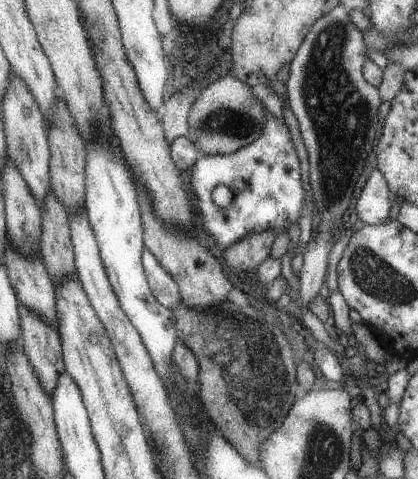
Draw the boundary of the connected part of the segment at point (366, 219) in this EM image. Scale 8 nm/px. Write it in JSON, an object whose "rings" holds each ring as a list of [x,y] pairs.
{"rings":[[[378,168],[374,169],[357,200],[355,210],[360,221],[366,225],[384,222],[389,218],[388,213],[393,199],[382,171]]]}

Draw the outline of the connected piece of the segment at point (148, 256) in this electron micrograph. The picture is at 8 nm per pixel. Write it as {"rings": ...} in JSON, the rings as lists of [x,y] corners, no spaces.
{"rings":[[[146,246],[142,251],[142,260],[154,298],[162,306],[170,310],[175,309],[181,302],[181,294],[172,275],[164,270],[164,267]]]}

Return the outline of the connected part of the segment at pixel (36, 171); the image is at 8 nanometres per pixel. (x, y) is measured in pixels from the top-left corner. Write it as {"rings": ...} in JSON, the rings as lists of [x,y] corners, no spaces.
{"rings":[[[14,73],[11,74],[10,89],[3,98],[2,109],[7,137],[7,156],[19,168],[20,174],[27,180],[34,198],[40,207],[43,207],[44,197],[50,190],[51,154],[47,135],[48,122],[43,117],[39,103],[27,83],[21,81],[21,78]]]}

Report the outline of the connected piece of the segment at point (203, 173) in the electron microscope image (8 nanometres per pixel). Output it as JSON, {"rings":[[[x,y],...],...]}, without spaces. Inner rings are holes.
{"rings":[[[266,108],[265,115],[267,118],[263,133],[254,142],[230,154],[199,155],[195,164],[190,168],[192,169],[191,185],[195,194],[194,202],[198,222],[216,240],[222,250],[226,250],[233,242],[250,233],[259,233],[268,229],[274,229],[277,234],[280,231],[287,232],[290,222],[298,223],[302,212],[304,187],[300,177],[300,160],[296,147],[290,139],[288,127],[280,124]],[[218,184],[231,187],[240,186],[235,189],[234,198],[226,208],[218,208],[216,204],[212,204],[212,186],[218,186]]]}

